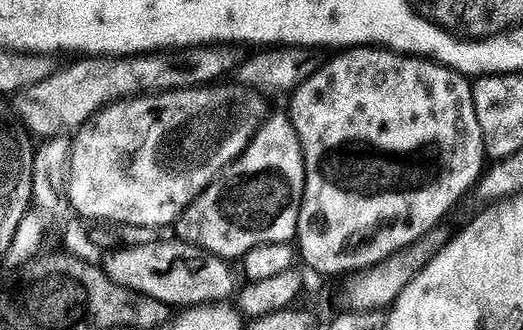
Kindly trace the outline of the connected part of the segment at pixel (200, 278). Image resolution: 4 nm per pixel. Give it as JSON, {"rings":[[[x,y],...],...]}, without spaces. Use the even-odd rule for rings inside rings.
{"rings":[[[169,237],[165,243],[144,243],[141,247],[128,247],[116,252],[104,268],[115,284],[134,293],[154,297],[173,309],[187,309],[205,305],[220,305],[237,294],[236,275],[229,264],[216,255]]]}

